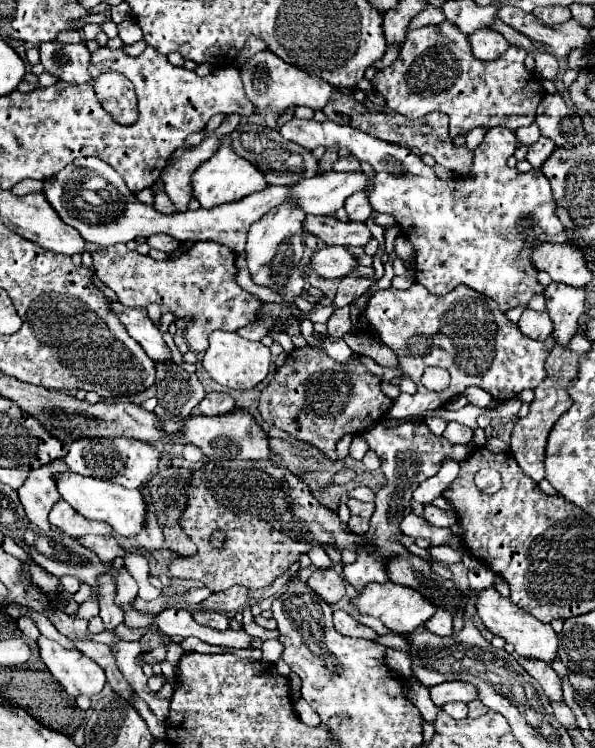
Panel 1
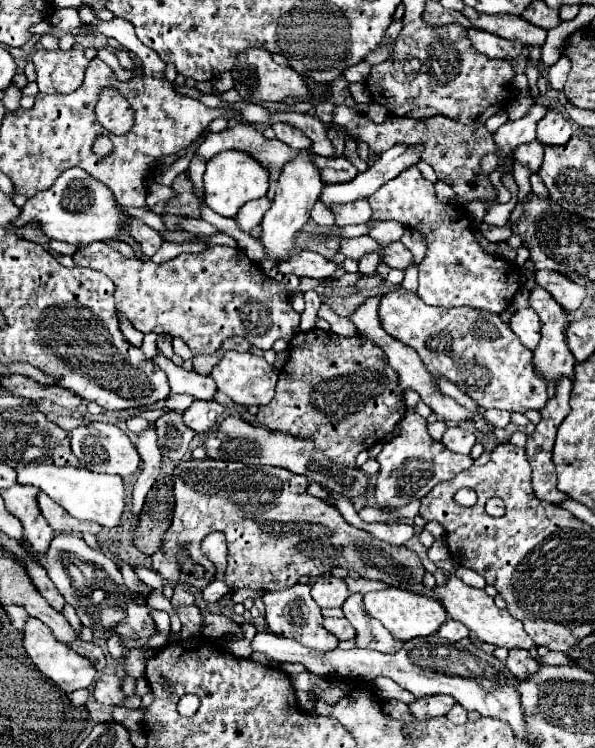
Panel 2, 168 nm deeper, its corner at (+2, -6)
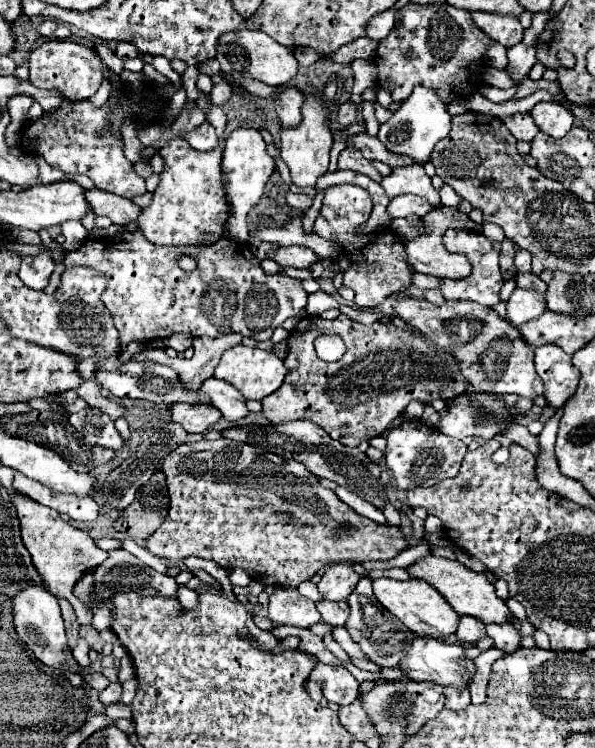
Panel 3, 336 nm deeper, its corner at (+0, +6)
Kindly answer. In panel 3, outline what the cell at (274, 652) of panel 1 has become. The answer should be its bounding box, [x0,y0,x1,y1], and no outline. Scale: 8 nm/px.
[399,638,477,688]

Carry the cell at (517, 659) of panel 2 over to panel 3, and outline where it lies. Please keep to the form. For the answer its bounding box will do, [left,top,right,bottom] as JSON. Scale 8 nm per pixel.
[487,624,521,654]

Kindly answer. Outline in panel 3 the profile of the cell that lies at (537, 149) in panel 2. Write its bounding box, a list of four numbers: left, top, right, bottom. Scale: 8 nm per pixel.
[503,114,539,142]

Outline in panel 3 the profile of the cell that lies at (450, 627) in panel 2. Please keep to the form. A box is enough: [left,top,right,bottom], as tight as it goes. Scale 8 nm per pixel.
[455,616,485,644]

